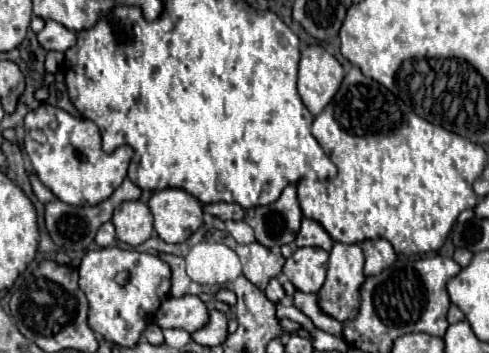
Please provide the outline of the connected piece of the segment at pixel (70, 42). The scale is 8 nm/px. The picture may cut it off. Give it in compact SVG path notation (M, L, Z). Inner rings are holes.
M48 20L44 30L38 32L38 42L44 50L60 50L60 52L66 52L68 48L74 46L76 42L76 34L68 28L64 28L62 24L54 22L54 20Z

